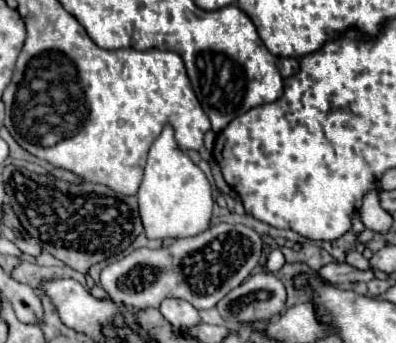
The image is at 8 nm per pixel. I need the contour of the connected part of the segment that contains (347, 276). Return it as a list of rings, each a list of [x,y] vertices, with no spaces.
[[[331,262],[319,268],[319,276],[325,278],[329,284],[341,284],[341,282],[369,282],[375,278],[375,274],[371,270],[367,272],[359,272],[349,264],[339,264],[339,262]]]

